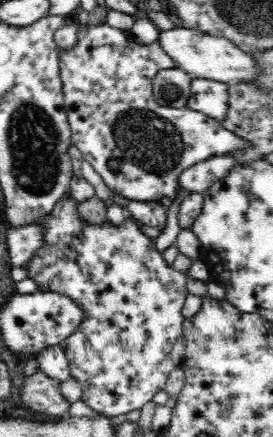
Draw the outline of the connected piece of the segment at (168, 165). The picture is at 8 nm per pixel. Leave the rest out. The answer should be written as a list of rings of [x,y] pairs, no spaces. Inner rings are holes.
[[[107,24],[77,25],[77,42],[74,47],[59,49],[62,91],[70,125],[71,145],[78,148],[85,159],[102,176],[112,190],[124,199],[161,204],[163,197],[174,201],[180,189],[180,175],[188,168],[218,155],[230,155],[234,150],[250,149],[250,142],[242,140],[235,130],[226,130],[222,124],[187,107],[176,108],[158,105],[153,96],[154,76],[163,69],[176,67],[174,60],[156,41],[140,47],[119,29]]]

